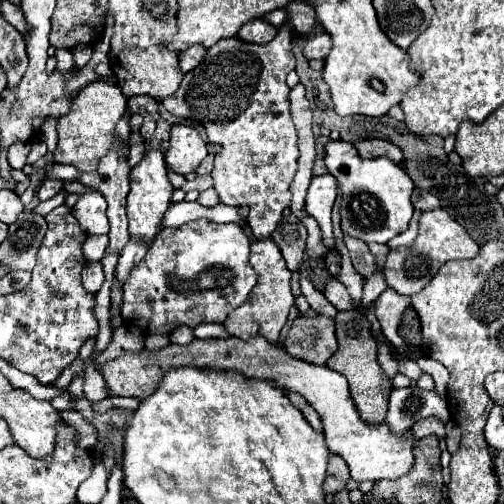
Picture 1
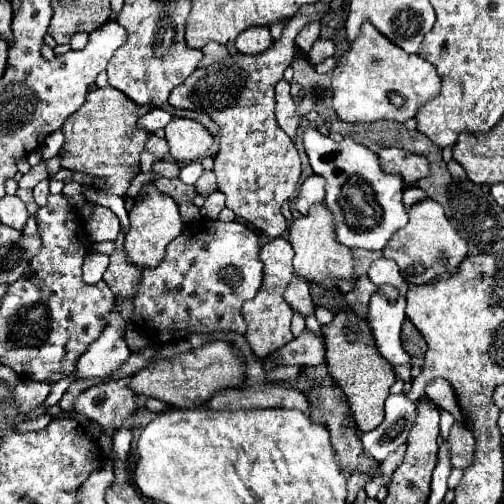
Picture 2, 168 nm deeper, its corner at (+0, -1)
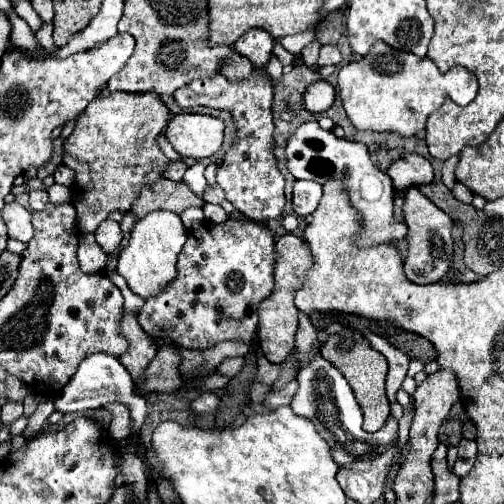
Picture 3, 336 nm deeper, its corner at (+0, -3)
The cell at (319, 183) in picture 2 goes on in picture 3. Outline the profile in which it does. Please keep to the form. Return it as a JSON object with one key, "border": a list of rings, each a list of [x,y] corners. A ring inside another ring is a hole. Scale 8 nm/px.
{"border":[[[296,180],[294,182],[294,212],[298,216],[308,216],[316,210],[318,202],[322,196],[322,186],[318,182],[306,182],[306,180]]]}

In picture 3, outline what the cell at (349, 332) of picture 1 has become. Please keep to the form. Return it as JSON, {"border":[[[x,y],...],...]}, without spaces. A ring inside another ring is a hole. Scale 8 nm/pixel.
{"border":[[[344,330],[342,334],[330,336],[328,342],[320,348],[320,354],[342,372],[342,376],[348,380],[350,388],[354,390],[356,400],[364,412],[364,430],[378,432],[390,414],[390,404],[384,394],[384,378],[388,372],[386,358],[380,352],[376,352],[360,332],[354,330]]]}

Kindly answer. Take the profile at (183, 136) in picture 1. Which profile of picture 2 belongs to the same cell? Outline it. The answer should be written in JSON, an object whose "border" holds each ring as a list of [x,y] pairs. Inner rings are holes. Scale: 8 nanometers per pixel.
{"border":[[[172,118],[166,126],[166,140],[170,144],[170,156],[180,164],[188,164],[204,156],[214,136],[194,120]]]}

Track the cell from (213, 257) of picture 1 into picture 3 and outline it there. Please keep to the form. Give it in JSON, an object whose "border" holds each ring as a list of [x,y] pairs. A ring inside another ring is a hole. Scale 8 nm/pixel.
{"border":[[[228,218],[222,224],[206,222],[202,228],[190,232],[178,256],[178,280],[174,280],[174,284],[170,284],[166,292],[154,296],[154,300],[144,302],[138,314],[140,326],[152,338],[168,336],[184,348],[196,350],[214,348],[224,340],[250,342],[258,326],[258,304],[274,290],[274,264],[278,258],[274,244],[274,232],[260,222],[234,218]]]}

